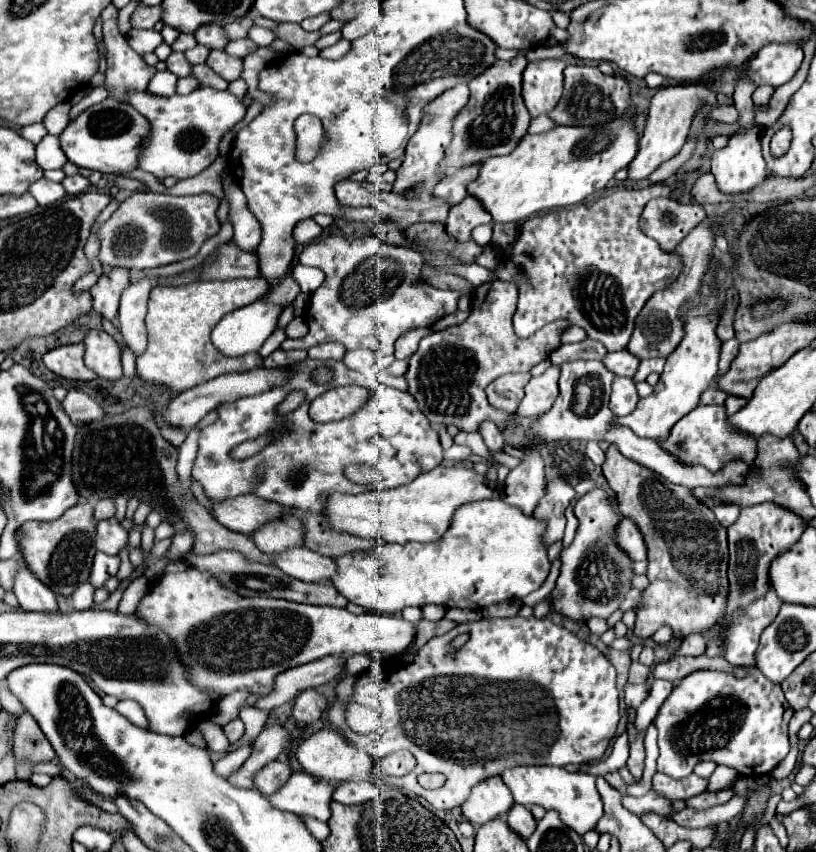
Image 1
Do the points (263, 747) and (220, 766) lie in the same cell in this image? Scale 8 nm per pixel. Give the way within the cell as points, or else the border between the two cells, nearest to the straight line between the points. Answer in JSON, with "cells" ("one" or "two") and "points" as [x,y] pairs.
{"cells":"two","points":[[228,779],[248,760],[253,752],[253,746]]}

